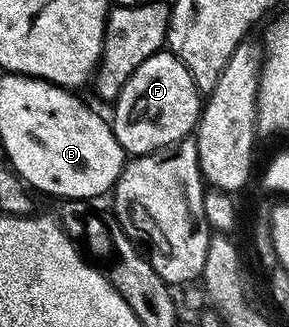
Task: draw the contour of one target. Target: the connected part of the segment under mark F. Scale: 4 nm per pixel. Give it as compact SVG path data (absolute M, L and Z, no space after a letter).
M159 51L144 59L144 63L132 71L118 100L113 102L115 137L127 154L154 153L191 136L202 114L203 104L203 94L198 92L188 67L184 67L174 53Z

